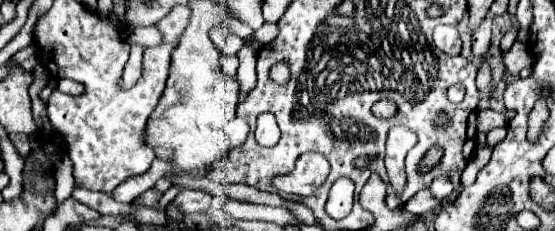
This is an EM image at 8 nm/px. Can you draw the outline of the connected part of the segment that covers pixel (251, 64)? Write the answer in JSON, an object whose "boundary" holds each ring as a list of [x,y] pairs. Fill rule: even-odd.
{"boundary":[[[242,47],[238,53],[240,59],[240,67],[236,73],[236,81],[240,87],[240,93],[250,95],[250,89],[254,89],[256,85],[256,53],[248,47]]]}

